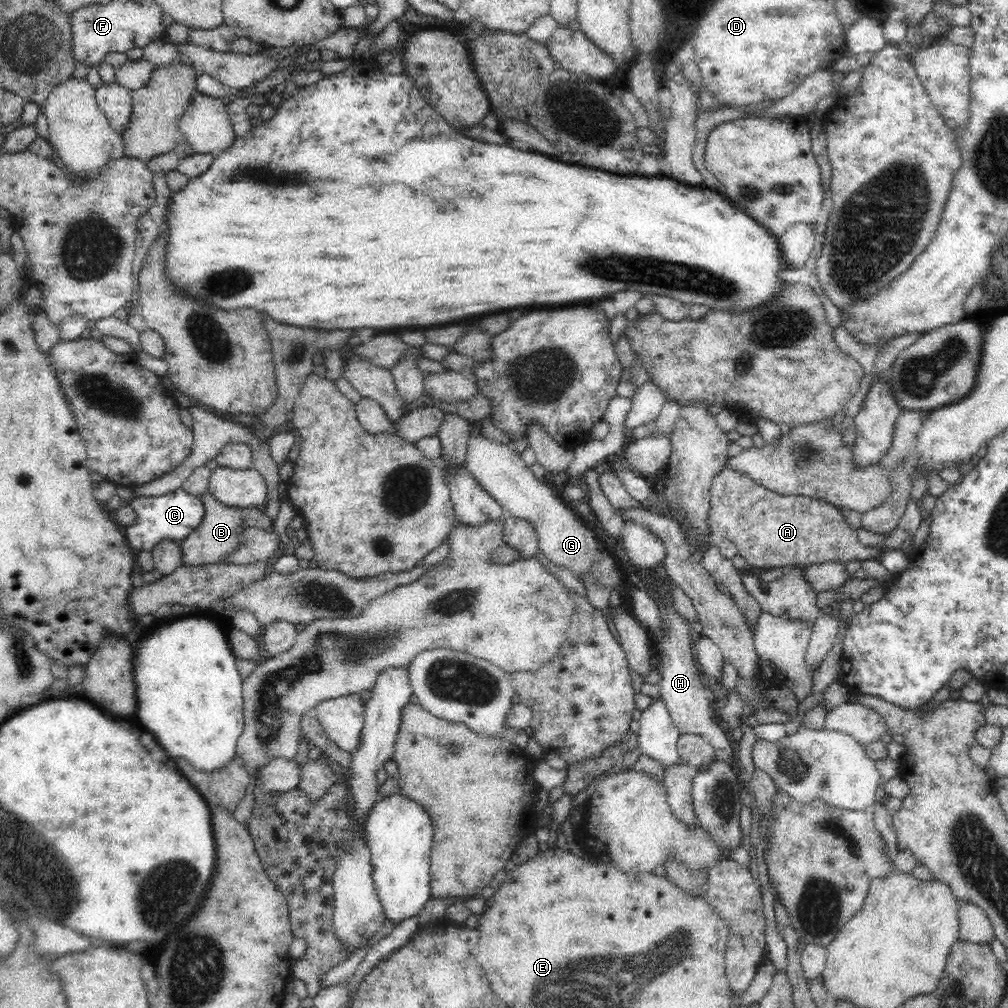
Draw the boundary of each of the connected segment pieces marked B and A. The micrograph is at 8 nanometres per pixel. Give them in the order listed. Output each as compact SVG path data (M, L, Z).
M207 491L201 502L204 505L204 516L200 524L180 541L182 553L181 566L185 568L206 568L206 566L228 565L229 554L232 554L243 543L243 532L250 528L245 524L245 513L236 507L222 504Z
M730 464L713 479L710 490L711 506L708 512L708 530L713 539L722 538L732 542L736 552L746 564L759 569L804 568L818 564L836 562L846 565L852 560L876 559L880 547L865 547L858 540L856 531L846 523L839 508L822 500L804 496L781 496L762 484L758 484L744 472L738 472Z

